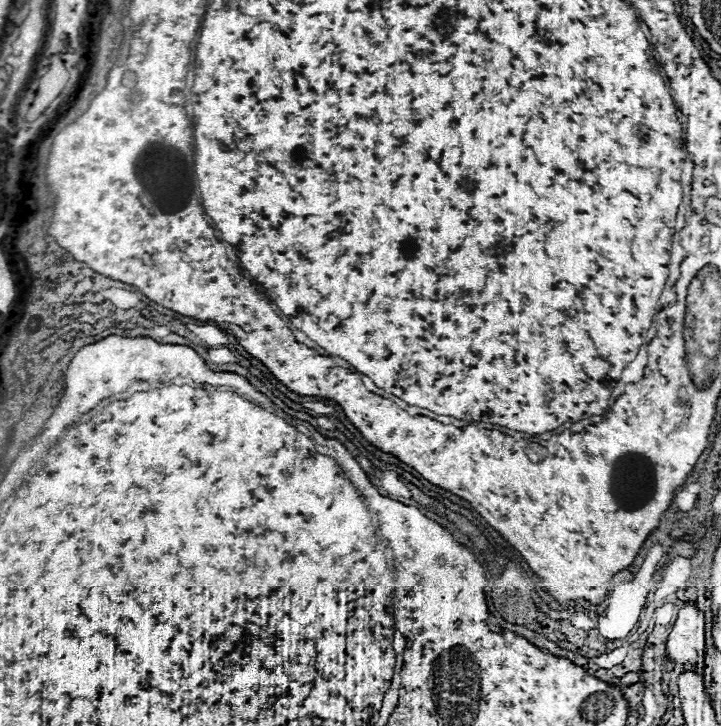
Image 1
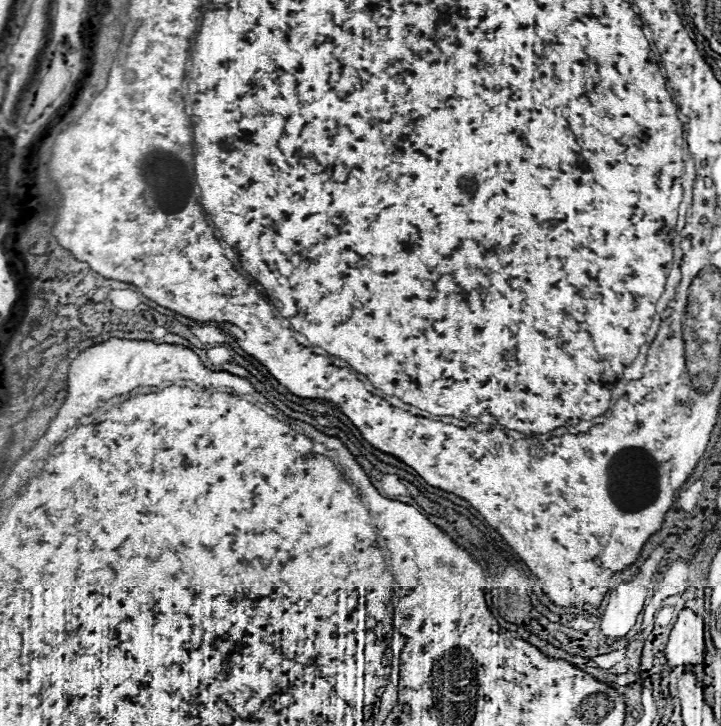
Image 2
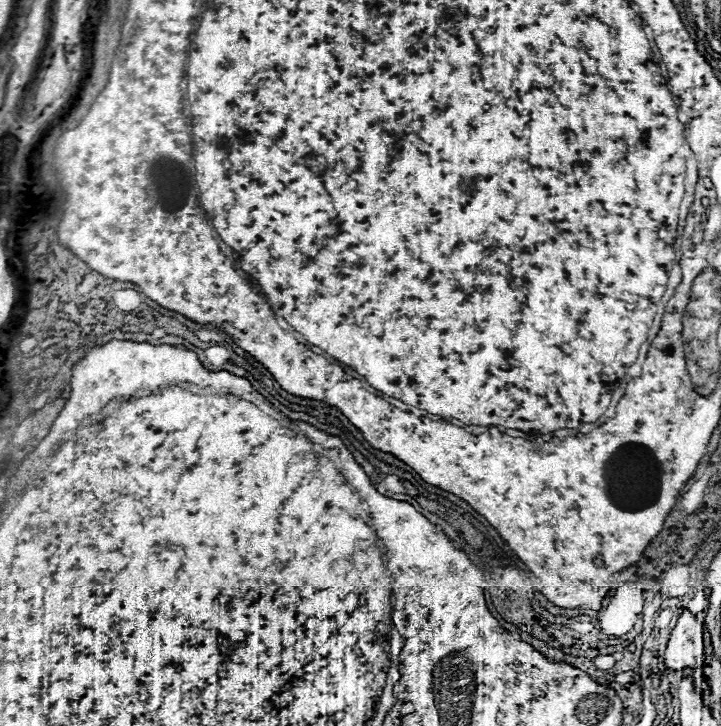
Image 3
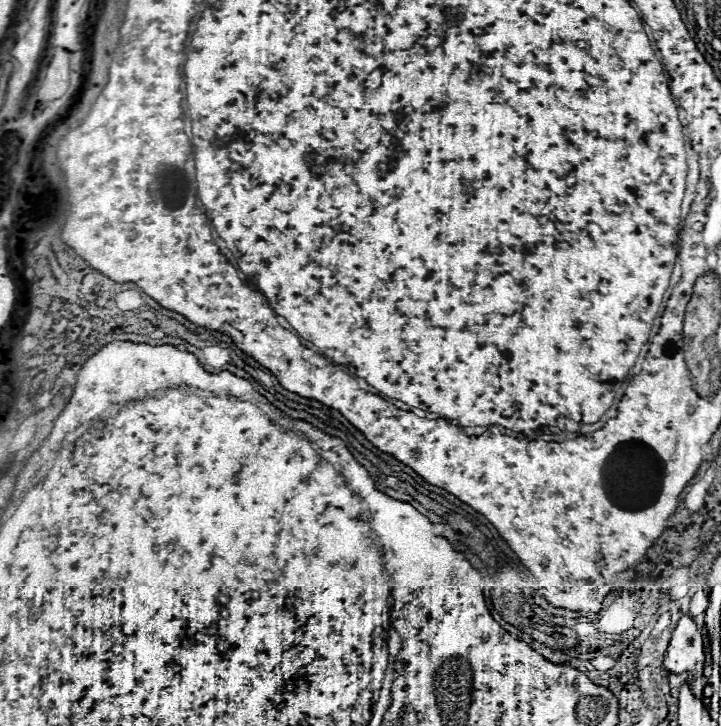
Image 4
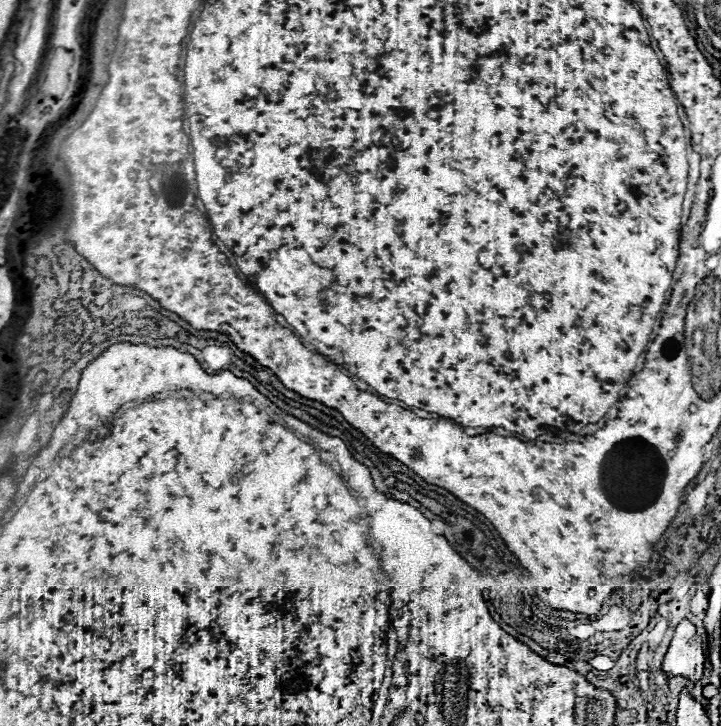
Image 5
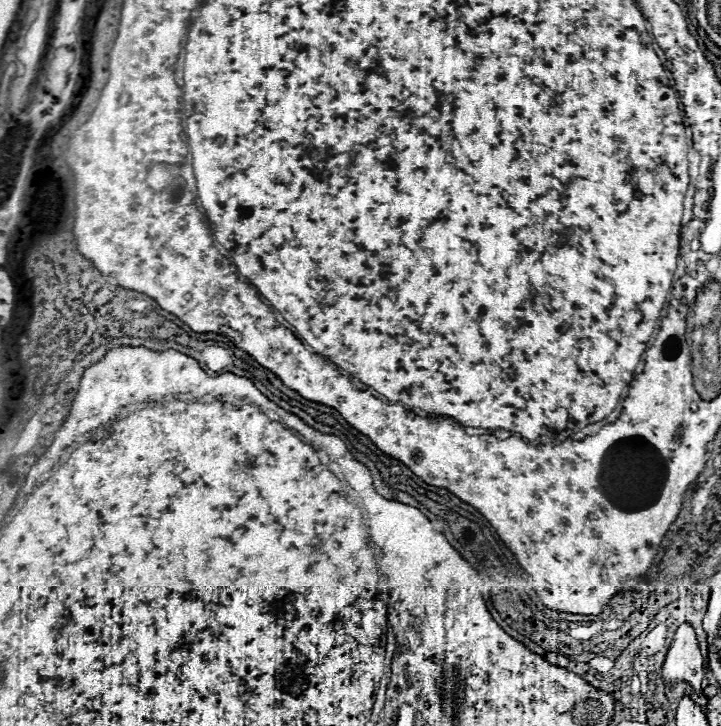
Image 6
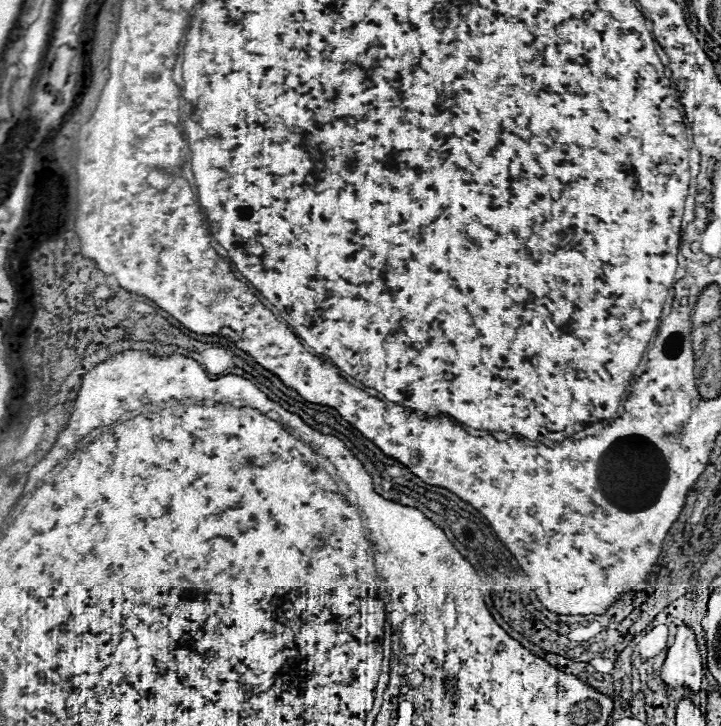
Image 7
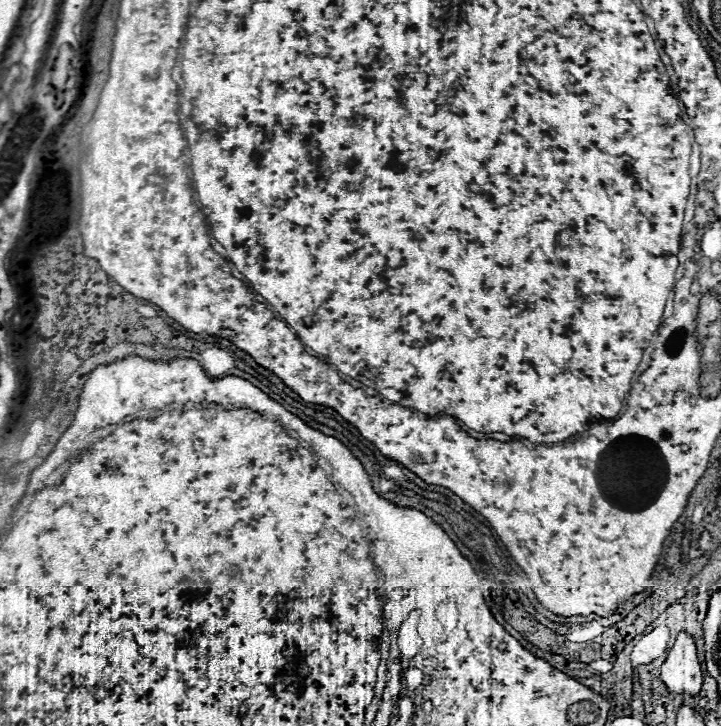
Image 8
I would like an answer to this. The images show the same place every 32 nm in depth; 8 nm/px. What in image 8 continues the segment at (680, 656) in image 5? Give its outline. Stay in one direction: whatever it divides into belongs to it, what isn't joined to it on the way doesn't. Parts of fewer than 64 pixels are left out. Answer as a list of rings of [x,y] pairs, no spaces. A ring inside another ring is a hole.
[[[680,632],[666,662],[660,666],[660,678],[670,694],[696,696],[702,686],[702,666],[698,660],[694,638]]]

